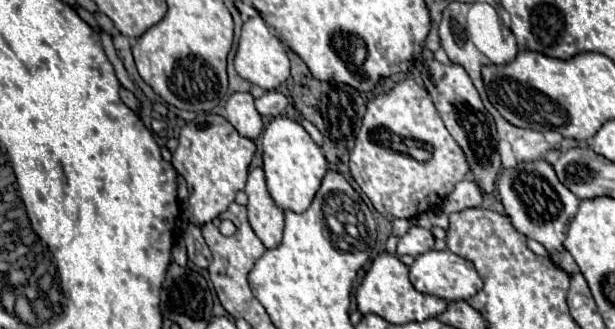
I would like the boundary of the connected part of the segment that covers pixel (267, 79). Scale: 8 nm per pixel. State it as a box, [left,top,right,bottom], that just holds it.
[234,16,290,90]

